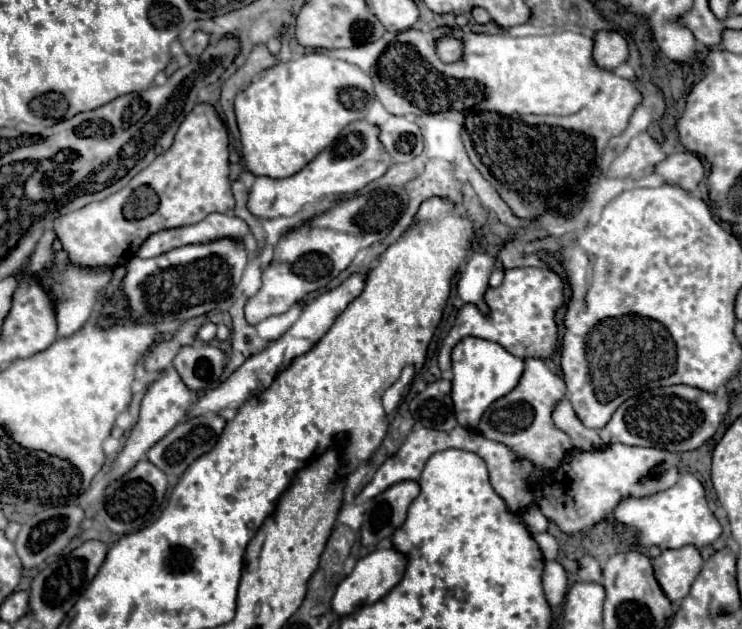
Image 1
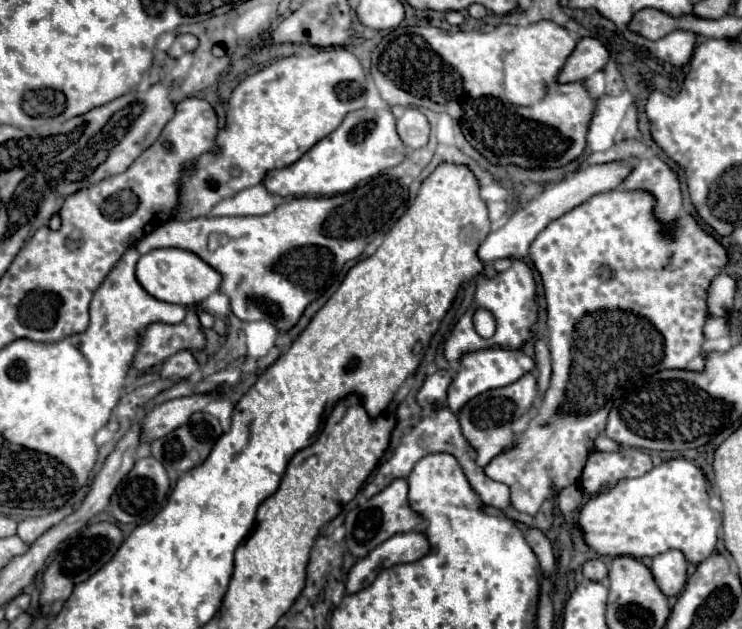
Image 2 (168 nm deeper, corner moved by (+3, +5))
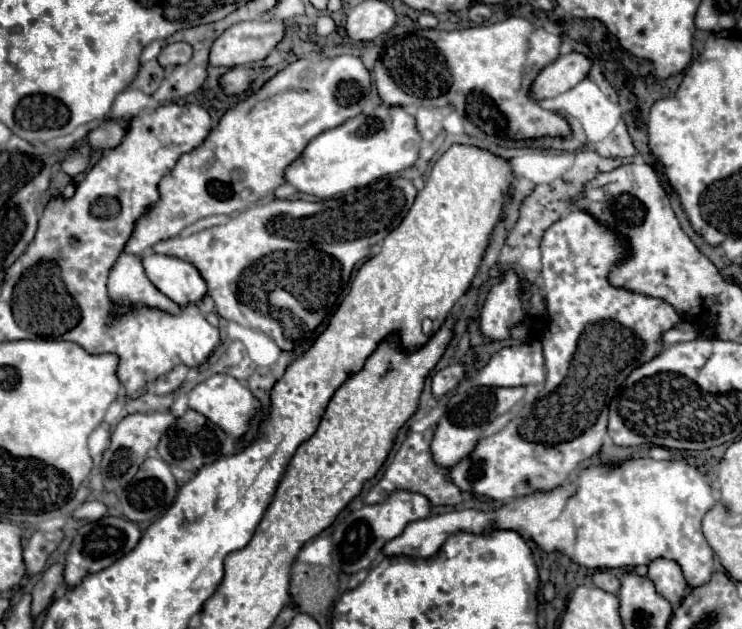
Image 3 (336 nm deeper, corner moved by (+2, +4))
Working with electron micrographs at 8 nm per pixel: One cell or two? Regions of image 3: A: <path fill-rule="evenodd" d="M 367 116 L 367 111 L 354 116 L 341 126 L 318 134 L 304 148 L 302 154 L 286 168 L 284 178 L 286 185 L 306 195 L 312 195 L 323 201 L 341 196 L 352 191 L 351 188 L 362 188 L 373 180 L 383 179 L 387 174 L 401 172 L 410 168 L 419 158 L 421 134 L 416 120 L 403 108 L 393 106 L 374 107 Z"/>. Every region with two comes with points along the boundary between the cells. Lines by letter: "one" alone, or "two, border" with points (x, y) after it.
A: one

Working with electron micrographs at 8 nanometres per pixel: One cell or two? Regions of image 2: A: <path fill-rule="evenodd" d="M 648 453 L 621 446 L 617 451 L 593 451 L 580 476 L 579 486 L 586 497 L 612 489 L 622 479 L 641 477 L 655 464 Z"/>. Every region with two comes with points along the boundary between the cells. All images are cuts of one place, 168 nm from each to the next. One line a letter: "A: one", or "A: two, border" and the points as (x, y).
A: one

